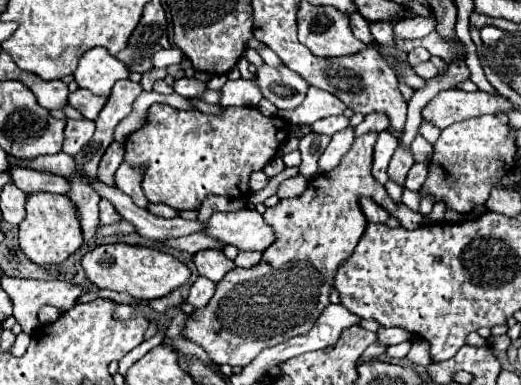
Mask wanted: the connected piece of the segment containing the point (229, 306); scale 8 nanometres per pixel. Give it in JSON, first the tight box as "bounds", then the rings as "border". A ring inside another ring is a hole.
{"bounds":[185,133,425,367],"border":[[[367,133],[363,137],[357,137],[353,147],[349,149],[349,153],[341,159],[341,163],[333,171],[321,173],[315,179],[311,179],[303,195],[293,197],[293,199],[281,199],[277,205],[267,207],[267,211],[263,213],[263,219],[267,221],[269,227],[273,227],[275,241],[273,241],[273,245],[269,245],[263,251],[263,259],[255,267],[249,267],[249,269],[241,269],[241,267],[231,269],[217,283],[215,295],[211,297],[209,305],[203,311],[191,313],[193,321],[185,329],[185,337],[189,337],[189,341],[201,345],[217,365],[227,363],[231,367],[245,367],[263,349],[285,343],[291,337],[303,335],[315,325],[321,311],[331,303],[329,295],[333,289],[333,279],[335,279],[333,275],[337,273],[339,265],[343,261],[347,261],[349,255],[353,255],[353,249],[357,247],[357,243],[365,231],[367,221],[365,221],[365,215],[361,213],[361,205],[359,205],[359,201],[363,197],[369,197],[377,205],[387,209],[389,214],[398,219],[400,225],[403,225],[405,229],[415,229],[425,223],[425,217],[421,213],[411,211],[403,203],[395,203],[387,195],[385,187],[381,187],[373,179],[371,157],[373,157],[375,139],[377,139],[377,133]]]}

